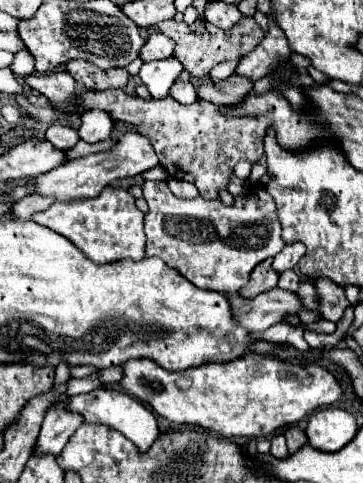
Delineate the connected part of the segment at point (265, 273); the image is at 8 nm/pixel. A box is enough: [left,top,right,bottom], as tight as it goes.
[240,260,278,298]

